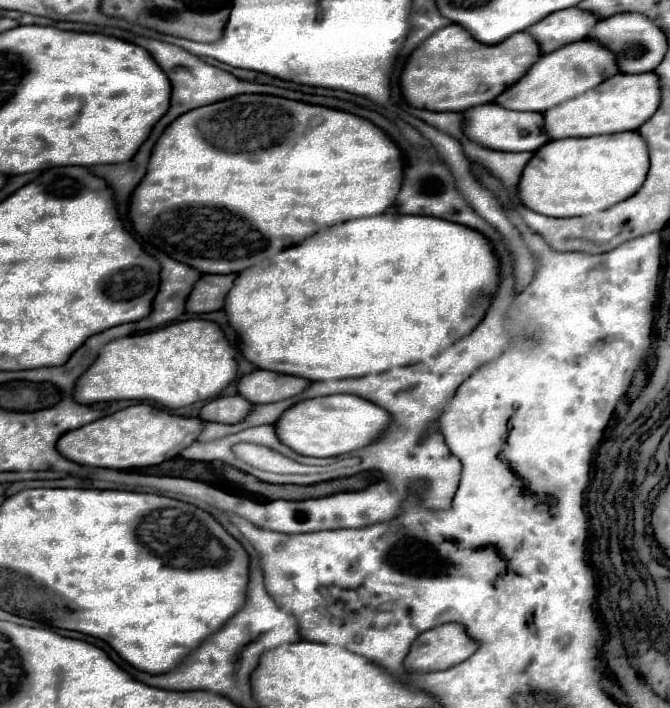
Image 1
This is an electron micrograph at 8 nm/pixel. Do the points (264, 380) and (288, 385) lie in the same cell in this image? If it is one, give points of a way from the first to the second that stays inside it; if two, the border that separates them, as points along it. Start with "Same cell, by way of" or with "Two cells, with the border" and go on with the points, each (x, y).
Same cell, by way of (274, 390)

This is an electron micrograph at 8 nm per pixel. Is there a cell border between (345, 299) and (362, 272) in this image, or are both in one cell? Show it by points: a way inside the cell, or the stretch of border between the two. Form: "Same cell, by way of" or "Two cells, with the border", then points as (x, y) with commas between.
Same cell, by way of (352, 286)

